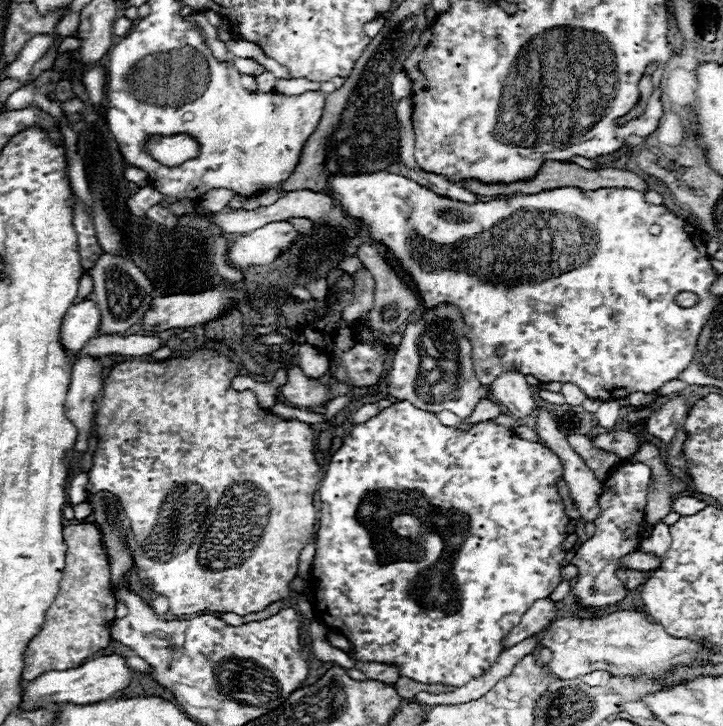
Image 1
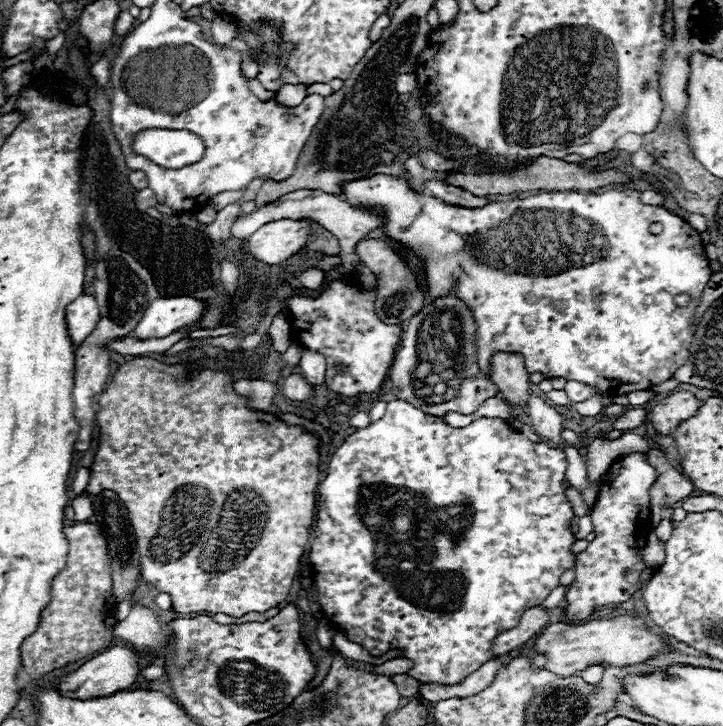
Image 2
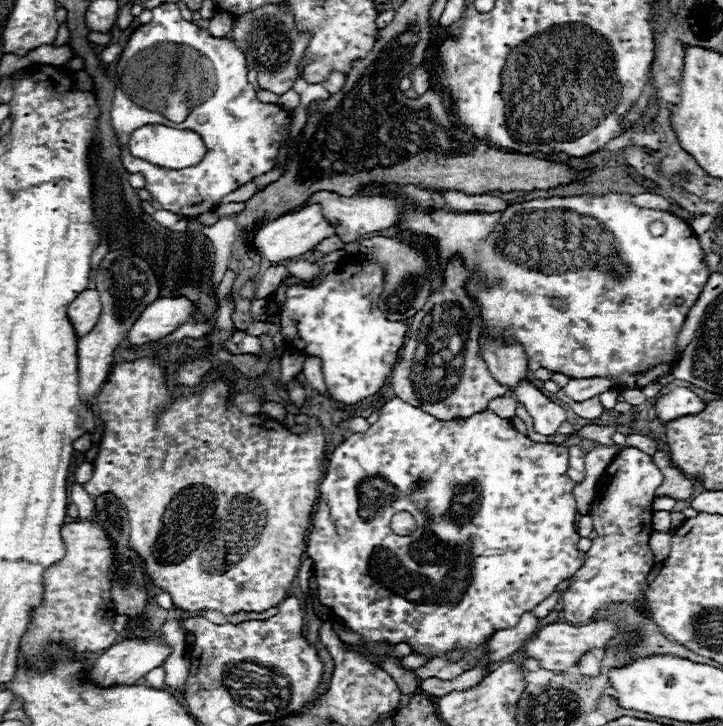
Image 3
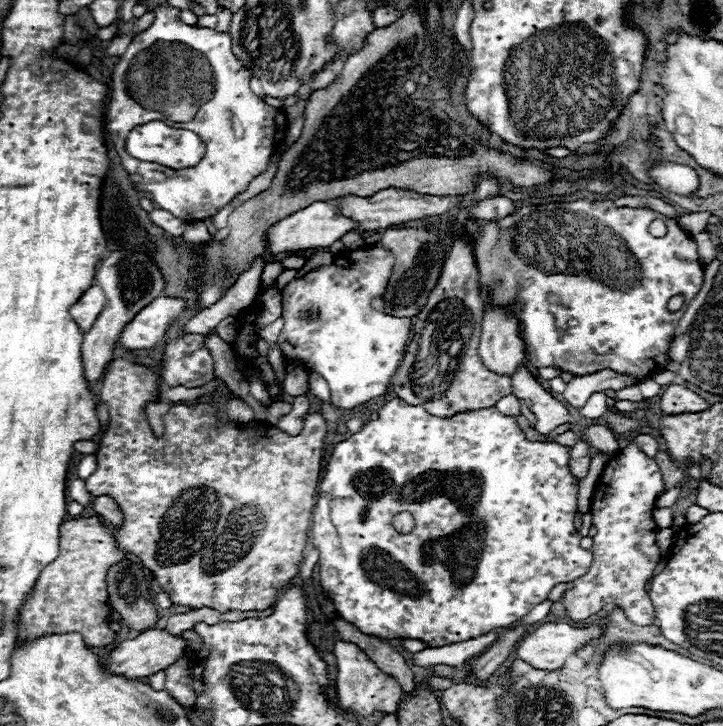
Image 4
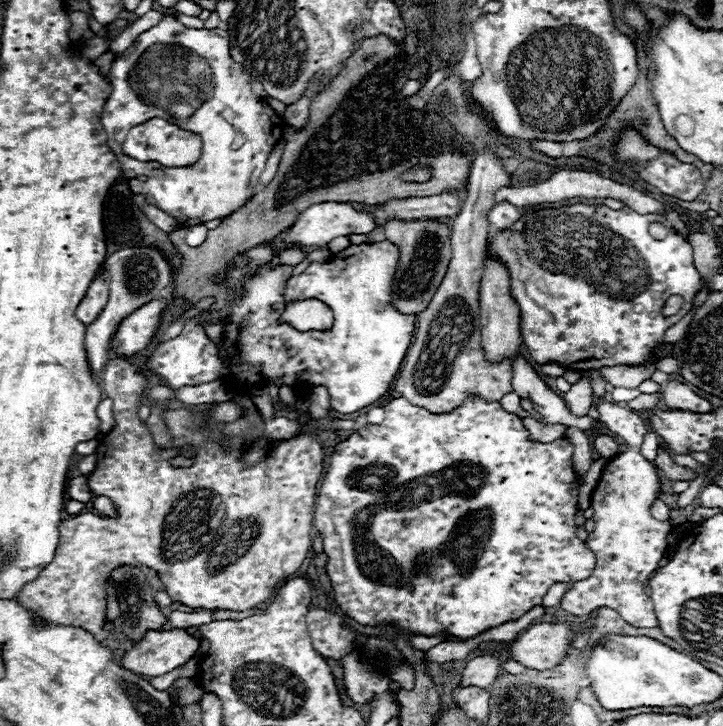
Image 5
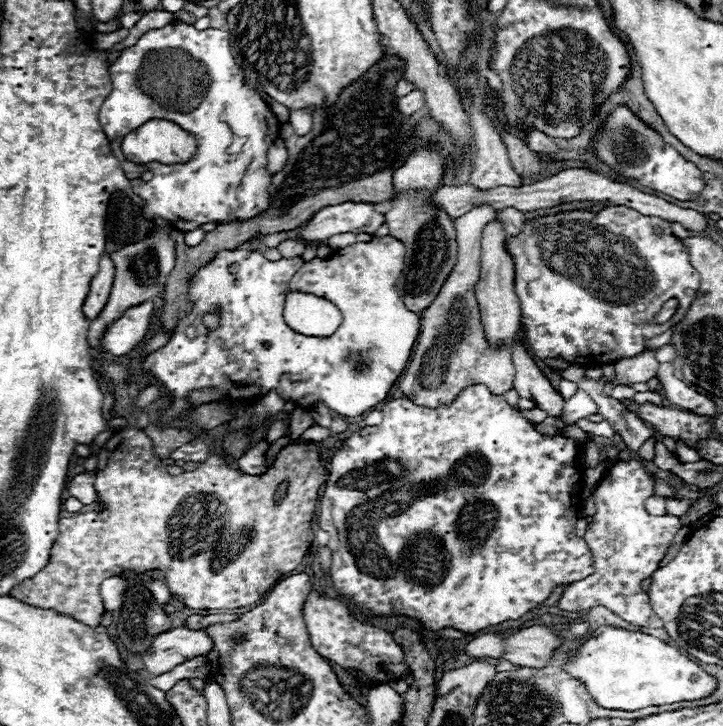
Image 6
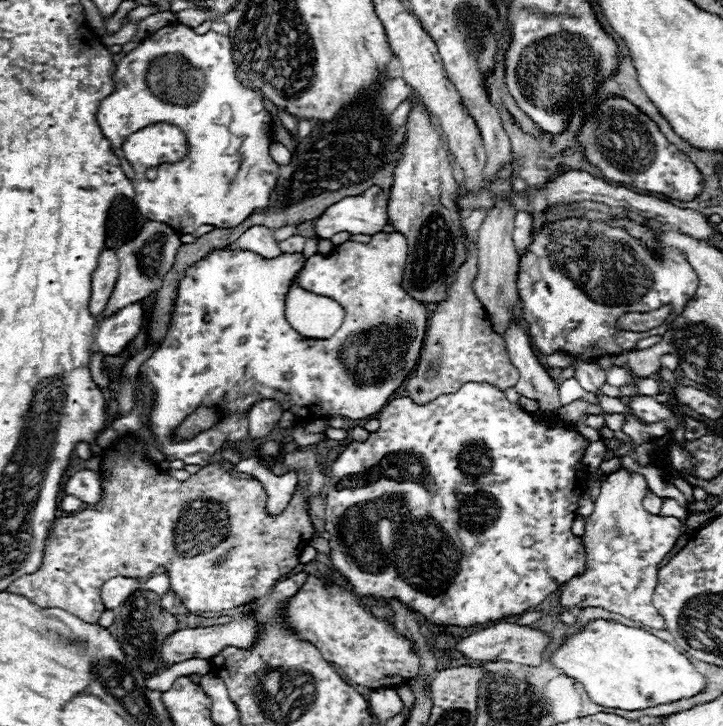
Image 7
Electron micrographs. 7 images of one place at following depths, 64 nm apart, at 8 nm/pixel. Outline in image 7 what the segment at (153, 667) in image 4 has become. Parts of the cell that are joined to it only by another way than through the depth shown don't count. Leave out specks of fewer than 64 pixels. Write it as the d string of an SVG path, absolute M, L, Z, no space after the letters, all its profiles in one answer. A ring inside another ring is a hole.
M252 610L238 616L238 618L232 618L228 624L222 624L222 626L210 626L210 628L186 628L186 630L180 630L176 634L172 634L166 642L164 642L164 648L162 648L162 660L164 664L178 664L178 662L184 662L188 658L212 658L216 656L220 650L228 648L228 646L236 646L236 648L252 648L252 644L256 642L256 636L258 636L258 624L254 622L254 616L252 616Z

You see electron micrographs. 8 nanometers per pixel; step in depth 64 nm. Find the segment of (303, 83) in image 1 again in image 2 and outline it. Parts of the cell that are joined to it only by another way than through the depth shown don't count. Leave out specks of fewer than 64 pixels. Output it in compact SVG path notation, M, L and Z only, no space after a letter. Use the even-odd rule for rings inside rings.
M286 84L276 96L278 96L278 100L280 100L284 106L298 106L298 104L304 100L304 96L306 96L304 84L300 84L300 86Z

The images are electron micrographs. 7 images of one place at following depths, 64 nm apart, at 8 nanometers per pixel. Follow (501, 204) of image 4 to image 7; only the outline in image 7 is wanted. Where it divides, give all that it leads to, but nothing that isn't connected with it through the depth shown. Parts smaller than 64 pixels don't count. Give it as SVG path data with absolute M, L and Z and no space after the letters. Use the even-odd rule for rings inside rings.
M518 212L516 214L516 220L514 220L514 244L516 244L516 250L518 250L518 256L524 256L528 252L528 246L532 244L532 220L526 212Z

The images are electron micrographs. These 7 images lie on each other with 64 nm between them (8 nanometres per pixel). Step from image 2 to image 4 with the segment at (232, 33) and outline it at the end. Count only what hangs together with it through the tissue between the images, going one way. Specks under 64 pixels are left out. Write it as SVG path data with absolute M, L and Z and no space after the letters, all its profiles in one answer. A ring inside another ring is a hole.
M220 6L218 12L216 12L216 16L218 16L218 26L216 26L216 30L218 30L218 32L228 32L230 20L232 20L232 12L230 12L228 8Z

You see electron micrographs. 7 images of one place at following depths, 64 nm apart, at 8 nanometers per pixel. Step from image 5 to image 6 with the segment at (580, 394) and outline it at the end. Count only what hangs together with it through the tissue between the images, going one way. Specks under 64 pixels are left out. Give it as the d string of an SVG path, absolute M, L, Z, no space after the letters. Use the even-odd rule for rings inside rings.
M578 390L570 400L566 400L562 410L562 422L570 426L570 424L576 424L580 418L586 418L588 414L590 414L590 396Z

